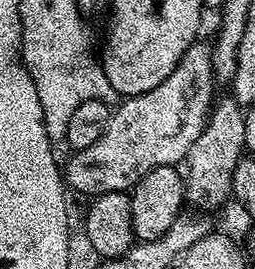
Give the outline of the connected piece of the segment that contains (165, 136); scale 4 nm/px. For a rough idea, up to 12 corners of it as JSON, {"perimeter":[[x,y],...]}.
{"perimeter":[[193,42],[159,87],[124,98],[64,162],[89,199],[186,160],[214,98]]}

